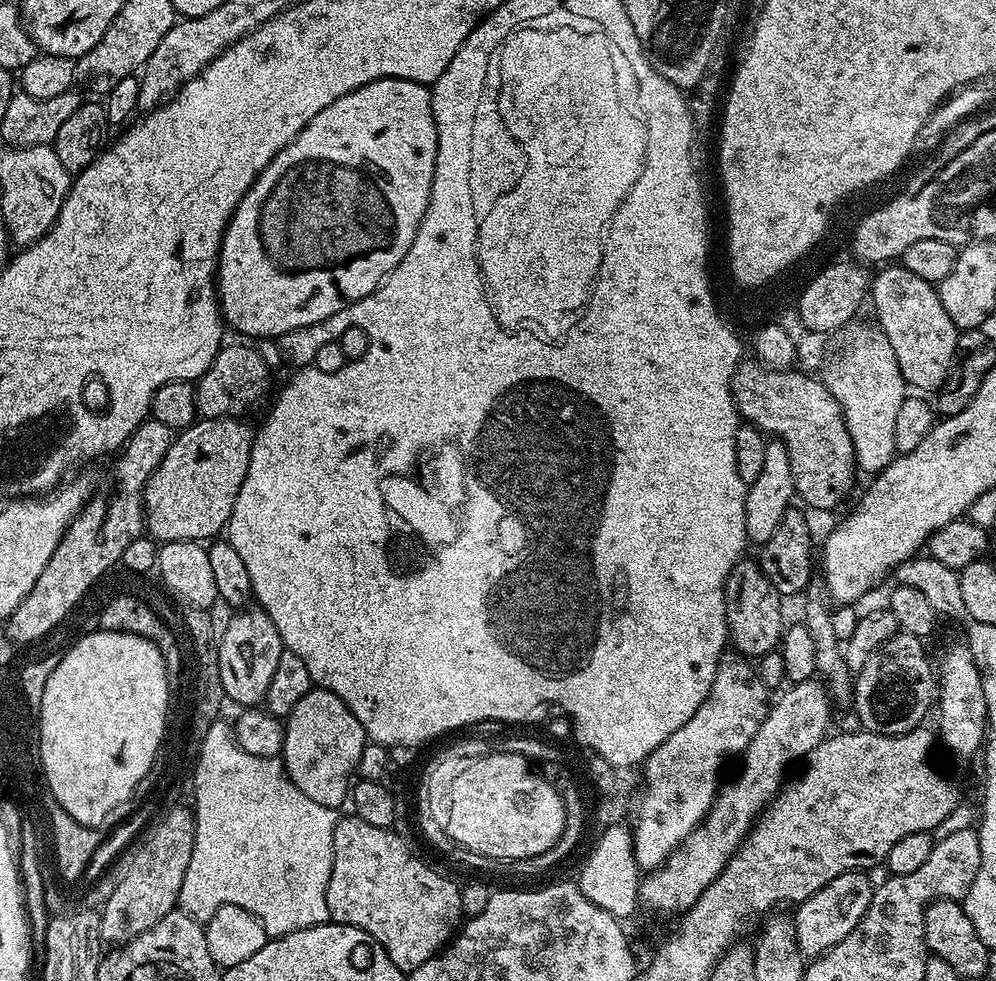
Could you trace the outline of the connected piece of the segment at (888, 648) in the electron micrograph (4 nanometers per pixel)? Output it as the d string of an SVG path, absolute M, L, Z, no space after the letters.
M897 631L887 642L880 645L869 656L854 676L854 701L856 700L856 716L860 719L859 727L866 732L897 736L921 727L925 723L924 715L933 711L934 701L938 696L938 676L934 664L928 661L928 652L924 649L925 641L914 634Z

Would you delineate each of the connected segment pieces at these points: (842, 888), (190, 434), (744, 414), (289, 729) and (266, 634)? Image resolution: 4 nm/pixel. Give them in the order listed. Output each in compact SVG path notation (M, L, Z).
M861 870L838 874L838 878L834 878L834 882L826 882L818 894L803 900L795 909L794 923L796 941L805 957L815 958L838 946L838 942L842 942L842 938L846 938L846 934L850 934L850 930L862 922L872 901L873 891L874 885L868 881L867 871Z
M200 418L173 439L170 450L166 450L162 462L148 475L148 480L144 483L144 519L147 535L151 539L157 542L208 542L227 529L234 502L238 498L238 490L242 490L242 482L250 466L254 428L243 424L244 422L240 418Z
M742 362L732 375L732 400L741 421L752 424L769 437L784 441L790 458L790 474L794 474L796 496L804 499L812 508L836 508L848 496L852 483L858 477L854 442L844 421L838 402L824 385L823 379L807 376L797 370L769 368L759 362Z
M313 687L312 691L290 710L290 714L284 720L284 750L282 763L288 779L306 798L314 798L322 806L336 810L339 804L349 799L350 789L354 783L356 763L362 758L362 750L366 743L364 727L358 722L358 718L348 709L346 702L338 698L333 692L327 692L325 688Z
M248 606L237 611L218 636L217 669L222 678L225 697L229 701L240 704L236 706L256 706L263 701L266 690L270 690L270 678L274 678L274 670L278 670L278 658L286 651L282 638L259 606Z

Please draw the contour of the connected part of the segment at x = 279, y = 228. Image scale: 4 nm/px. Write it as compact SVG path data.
M375 80L330 102L326 110L314 114L310 123L264 167L262 174L252 183L250 190L242 198L242 202L238 202L230 218L228 228L224 232L224 240L220 244L220 263L216 265L216 291L223 323L231 331L233 328L234 331L241 332L244 336L279 338L302 326L322 322L330 318L330 314L338 314L347 304L369 296L390 274L390 270L394 270L394 266L398 266L398 262L406 258L418 234L418 226L430 202L437 154L438 134L432 113L432 94L425 85L418 82Z

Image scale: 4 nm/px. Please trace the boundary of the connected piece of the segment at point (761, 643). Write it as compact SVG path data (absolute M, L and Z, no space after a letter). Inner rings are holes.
M742 558L730 570L724 583L724 613L728 623L728 638L731 647L741 656L759 658L767 652L777 651L784 635L786 619L780 609L782 597L774 591L771 582L755 559Z

